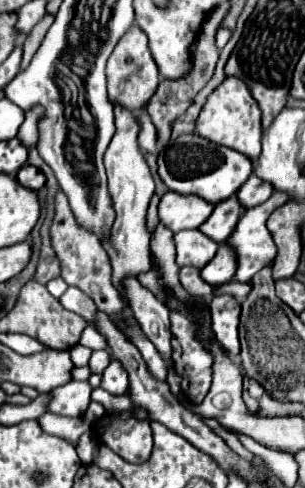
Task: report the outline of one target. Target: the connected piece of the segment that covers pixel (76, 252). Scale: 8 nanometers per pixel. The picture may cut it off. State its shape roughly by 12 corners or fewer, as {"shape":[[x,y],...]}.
{"shape":[[57,195],[51,227],[61,277],[109,317],[125,309],[99,239]]}

